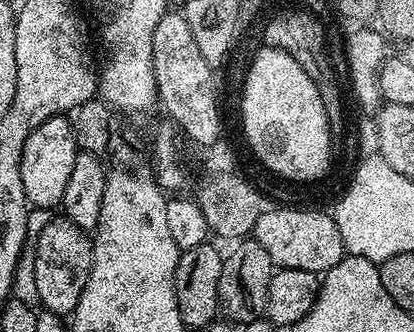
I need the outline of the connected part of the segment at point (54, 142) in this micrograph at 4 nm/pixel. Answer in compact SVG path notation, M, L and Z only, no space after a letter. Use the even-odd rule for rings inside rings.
M65 115L56 116L49 118L48 121L44 122L42 125L36 127L36 129L32 130L30 135L28 136L28 140L22 144L23 153L20 154L20 182L24 182L24 194L26 195L26 203L27 205L36 207L38 210L46 210L42 208L55 208L57 209L59 205L61 205L62 199L64 198L64 189L68 186L68 178L72 174L72 165L76 163L76 158L79 154L78 143L76 142L76 134L74 133L73 123Z

